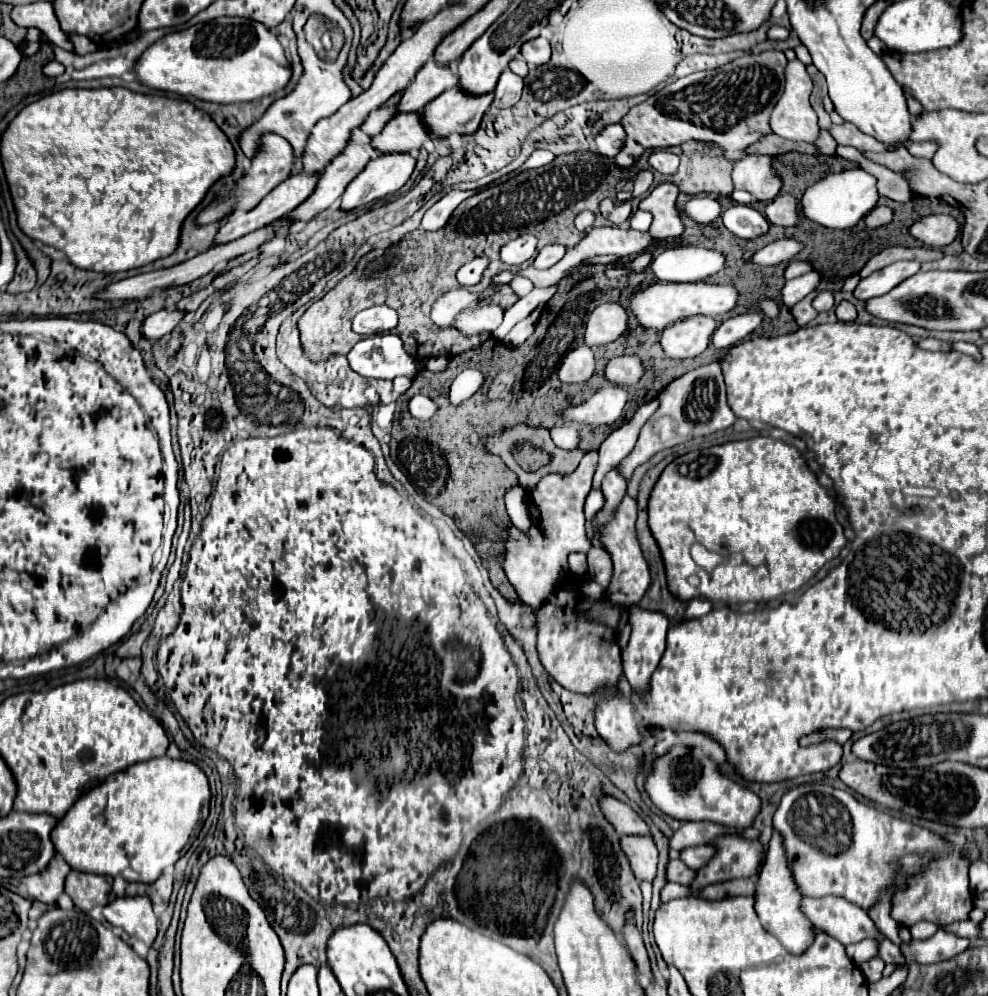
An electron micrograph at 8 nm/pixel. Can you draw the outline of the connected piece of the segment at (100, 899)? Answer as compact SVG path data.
M70 871L66 877L66 895L70 895L74 905L84 911L90 911L96 905L104 907L116 899L110 877L82 871Z

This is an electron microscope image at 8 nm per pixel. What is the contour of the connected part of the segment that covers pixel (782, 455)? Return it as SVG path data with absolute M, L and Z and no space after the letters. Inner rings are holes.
M772 437L732 441L704 451L690 451L674 459L664 469L652 491L648 503L648 525L664 557L668 587L684 601L702 595L726 605L772 601L782 593L792 593L806 585L816 571L830 559L836 559L846 545L844 529L836 521L836 497L830 497L818 483L818 477L810 471L806 459L794 445ZM696 541L706 549L716 549L728 559L714 571L704 571L690 557L690 547Z

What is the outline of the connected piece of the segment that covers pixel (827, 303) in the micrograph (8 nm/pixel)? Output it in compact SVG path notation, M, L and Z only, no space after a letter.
M827 290L820 291L820 293L814 297L812 307L814 307L816 311L828 311L828 309L832 309L832 307L834 307L833 293Z

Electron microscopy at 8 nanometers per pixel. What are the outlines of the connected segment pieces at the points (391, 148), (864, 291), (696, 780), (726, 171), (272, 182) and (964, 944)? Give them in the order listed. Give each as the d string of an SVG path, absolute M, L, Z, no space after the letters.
M400 113L384 125L384 129L372 139L370 147L380 155L388 153L414 155L428 137L430 133L420 121L420 113Z
M896 261L888 267L872 273L870 277L862 279L854 289L854 297L860 301L878 297L878 295L890 291L892 287L900 285L904 279L918 273L918 269L920 269L920 263L916 263L916 261Z
M672 745L668 753L654 757L654 767L646 775L644 789L664 815L678 821L710 821L740 831L744 827L752 827L760 813L760 797L722 775L714 759L698 747Z
M686 141L674 147L674 153L682 159L680 171L668 177L656 177L656 183L670 181L680 187L680 191L722 191L716 195L732 193L730 171L734 163L722 157L722 149L714 143Z
M264 133L260 139L260 147L256 151L256 155L252 157L252 165L250 171L244 173L238 181L234 183L226 183L210 201L210 205L206 205L198 215L196 215L196 223L198 225L210 225L216 221L222 221L226 217L230 217L234 211L244 209L250 211L252 207L256 207L274 187L278 187L278 183L286 181L290 177L290 171L294 167L294 151L290 147L290 143L286 139L282 139L280 135L274 133Z
M938 929L930 939L924 941L910 941L902 943L900 951L904 953L906 961L916 961L920 965L932 965L940 961L948 961L958 953L966 951L970 945L968 939L960 939L954 933Z

